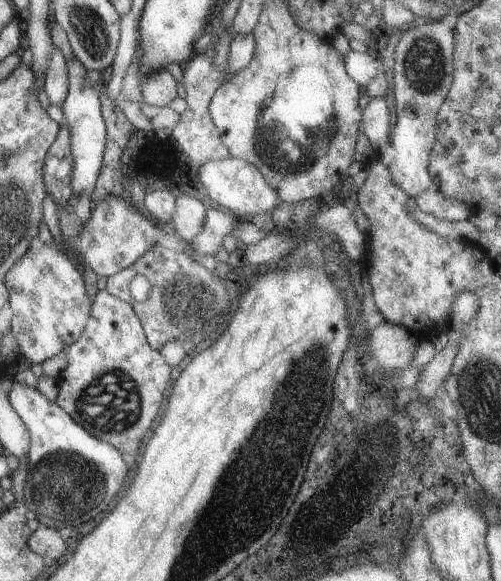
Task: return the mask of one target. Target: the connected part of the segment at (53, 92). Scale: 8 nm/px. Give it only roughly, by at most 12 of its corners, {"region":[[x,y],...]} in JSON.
{"region":[[54,46],[44,81],[49,103],[61,106],[68,93],[67,60]]}

